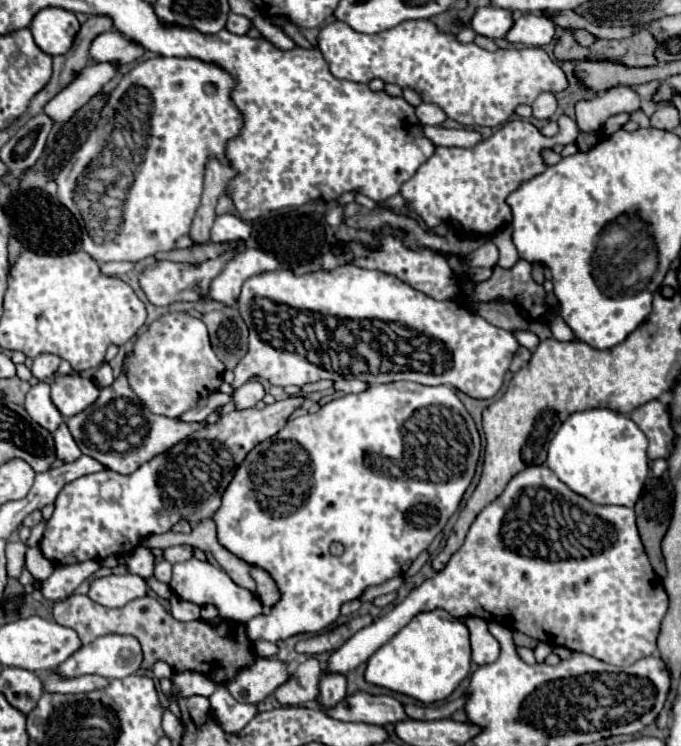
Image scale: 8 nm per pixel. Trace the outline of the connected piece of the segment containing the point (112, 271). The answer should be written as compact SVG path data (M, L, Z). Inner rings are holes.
M108 262L100 265L100 270L105 276L121 276L134 268L132 262Z

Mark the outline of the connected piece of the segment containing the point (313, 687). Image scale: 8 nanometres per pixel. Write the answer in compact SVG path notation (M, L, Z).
M308 658L302 662L290 678L276 688L274 696L282 706L298 706L318 698L318 682L320 682L320 662L316 658Z

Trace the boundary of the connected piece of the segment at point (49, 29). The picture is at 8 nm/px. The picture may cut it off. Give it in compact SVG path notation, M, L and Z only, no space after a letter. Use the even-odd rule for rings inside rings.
M44 8L34 16L30 30L36 44L46 54L58 56L72 48L74 38L80 32L80 22L74 12L64 8Z

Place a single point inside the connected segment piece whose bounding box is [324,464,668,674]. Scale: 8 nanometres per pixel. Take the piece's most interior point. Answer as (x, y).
(520, 565)

